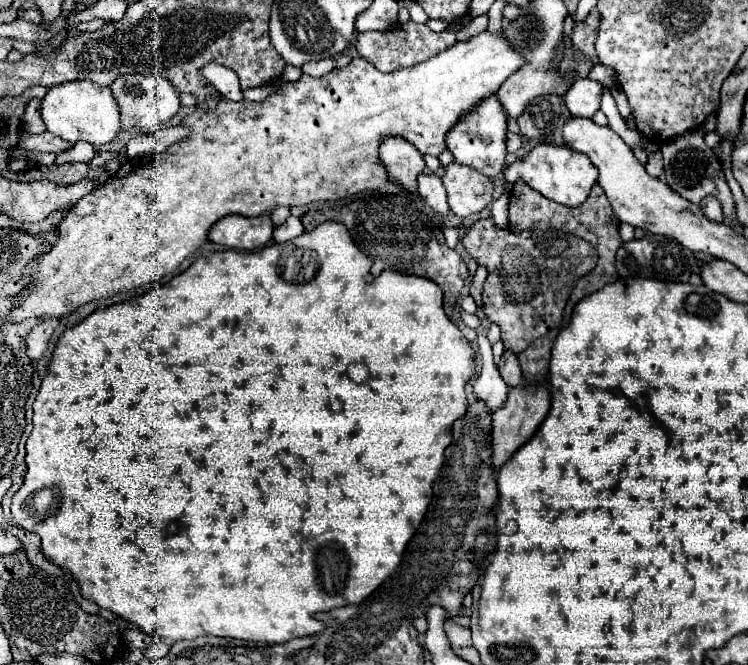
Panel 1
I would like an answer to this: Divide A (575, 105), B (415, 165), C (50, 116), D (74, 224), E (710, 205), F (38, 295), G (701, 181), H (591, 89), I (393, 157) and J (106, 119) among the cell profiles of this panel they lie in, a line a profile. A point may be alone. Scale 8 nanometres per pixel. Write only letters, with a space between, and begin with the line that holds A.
A H
B I
C J
D F
E
G

